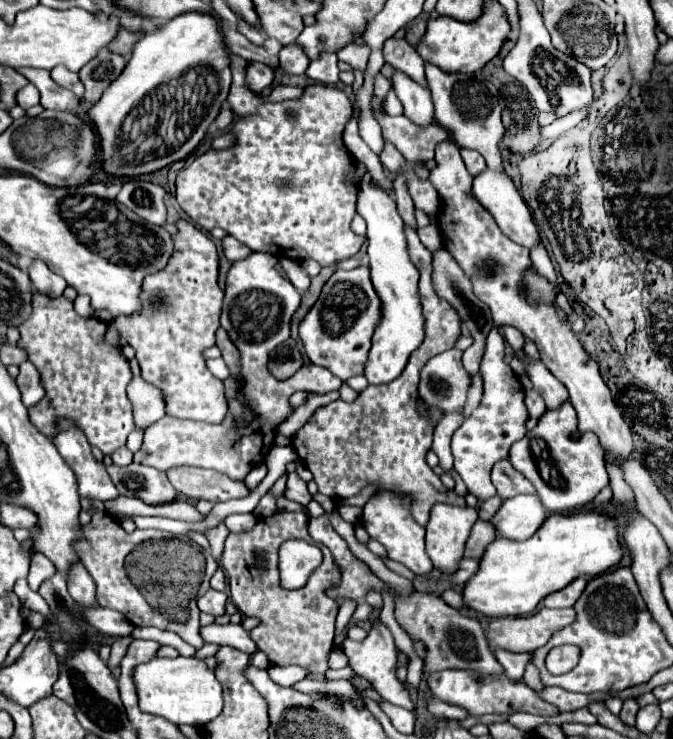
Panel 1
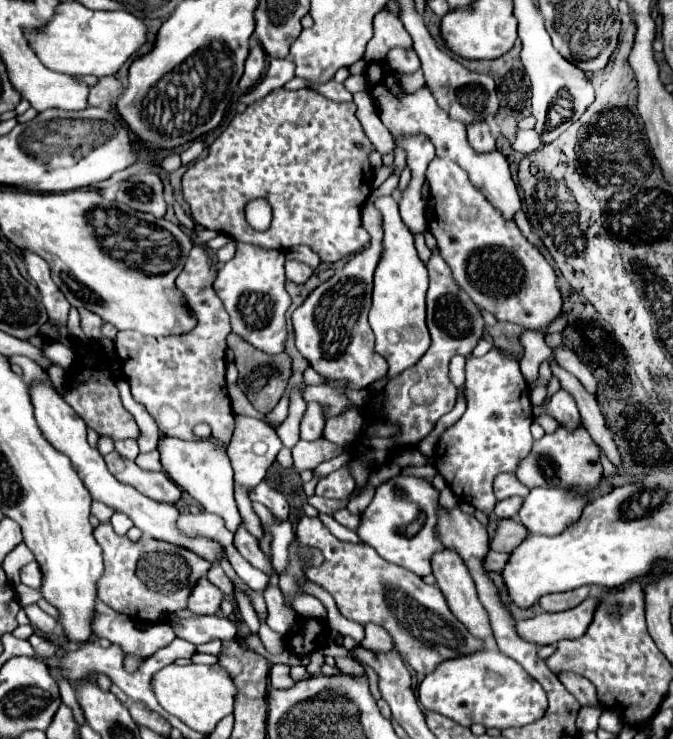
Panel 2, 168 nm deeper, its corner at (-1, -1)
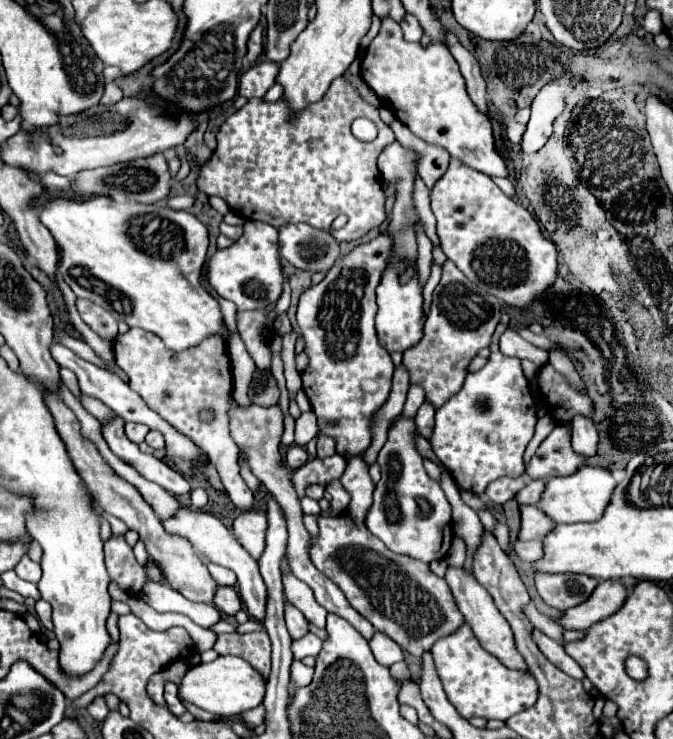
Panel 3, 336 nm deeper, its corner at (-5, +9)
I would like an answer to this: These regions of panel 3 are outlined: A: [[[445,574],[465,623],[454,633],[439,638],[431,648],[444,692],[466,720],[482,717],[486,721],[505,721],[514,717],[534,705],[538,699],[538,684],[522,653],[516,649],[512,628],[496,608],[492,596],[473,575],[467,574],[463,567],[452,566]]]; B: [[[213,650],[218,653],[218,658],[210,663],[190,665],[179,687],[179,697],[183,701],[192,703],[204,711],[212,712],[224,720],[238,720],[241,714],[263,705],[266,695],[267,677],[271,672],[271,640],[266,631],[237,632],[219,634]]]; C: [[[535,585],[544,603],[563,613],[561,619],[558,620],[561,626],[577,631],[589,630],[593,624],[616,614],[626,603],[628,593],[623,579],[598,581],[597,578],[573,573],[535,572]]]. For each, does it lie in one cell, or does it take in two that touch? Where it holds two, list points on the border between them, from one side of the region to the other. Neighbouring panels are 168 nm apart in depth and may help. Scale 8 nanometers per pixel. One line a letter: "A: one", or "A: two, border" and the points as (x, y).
A: two, border (465, 622), (473, 636), (487, 652), (491, 653), (507, 667), (532, 675)
B: two, border (220, 655), (237, 655), (245, 659), (266, 677)
C: two, border (599, 581), (597, 586), (583, 601), (578, 605), (569, 607), (563, 613)

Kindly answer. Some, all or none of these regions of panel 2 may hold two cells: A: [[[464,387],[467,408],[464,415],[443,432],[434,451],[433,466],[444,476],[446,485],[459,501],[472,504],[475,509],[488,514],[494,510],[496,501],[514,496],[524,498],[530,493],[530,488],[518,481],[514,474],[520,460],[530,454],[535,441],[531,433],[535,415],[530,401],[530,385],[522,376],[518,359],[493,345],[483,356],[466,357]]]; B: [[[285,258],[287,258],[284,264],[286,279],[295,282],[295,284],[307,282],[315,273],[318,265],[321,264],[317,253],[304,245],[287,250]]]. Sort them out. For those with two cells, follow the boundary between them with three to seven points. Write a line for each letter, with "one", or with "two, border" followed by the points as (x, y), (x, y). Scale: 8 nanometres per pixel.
A: two, border (513, 473), (501, 472), (494, 478), (492, 491), (497, 500)
B: two, border (287, 259), (296, 259), (314, 269)

